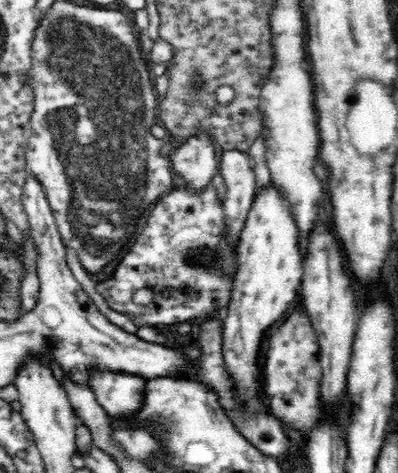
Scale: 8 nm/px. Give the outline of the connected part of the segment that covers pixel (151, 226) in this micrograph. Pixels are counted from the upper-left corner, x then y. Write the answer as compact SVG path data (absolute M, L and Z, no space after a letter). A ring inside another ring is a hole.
M208 184L204 190L196 192L195 188L182 186L157 200L134 246L116 266L114 274L100 280L95 287L112 310L128 315L138 328L156 326L160 322L178 326L190 320L210 318L215 310L230 305L237 269L237 242L227 229L224 208L218 200L216 188ZM144 287L152 290L152 301L146 306L132 303L134 291ZM194 292L206 292L206 310L166 310L166 304L176 304L176 308L194 308L190 304L202 298L202 294Z

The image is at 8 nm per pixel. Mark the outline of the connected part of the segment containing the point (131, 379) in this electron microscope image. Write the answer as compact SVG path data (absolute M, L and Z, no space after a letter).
M124 373L96 374L92 389L98 404L114 419L129 420L141 407L141 398L146 379Z

